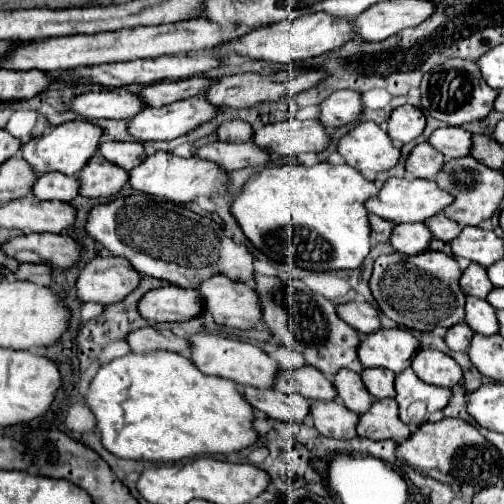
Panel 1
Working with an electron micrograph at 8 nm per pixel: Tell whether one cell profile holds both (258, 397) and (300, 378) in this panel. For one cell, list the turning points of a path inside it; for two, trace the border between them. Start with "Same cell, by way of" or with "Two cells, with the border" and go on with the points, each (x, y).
Two cells, with the border (276, 386), (280, 392), (301, 394), (304, 398), (311, 401)

